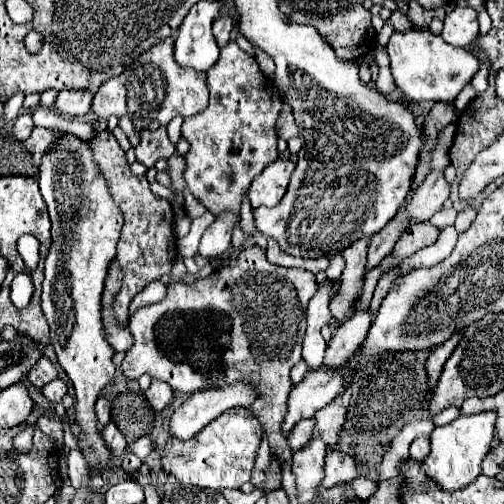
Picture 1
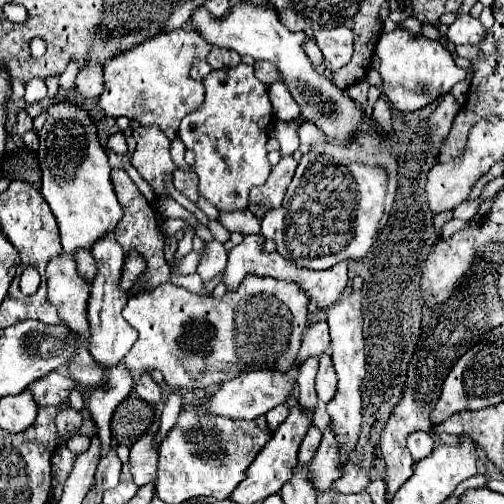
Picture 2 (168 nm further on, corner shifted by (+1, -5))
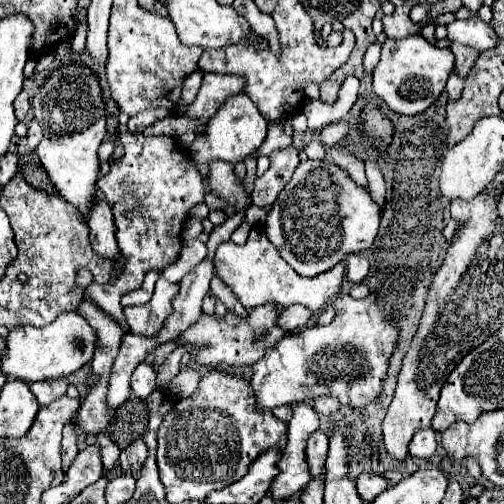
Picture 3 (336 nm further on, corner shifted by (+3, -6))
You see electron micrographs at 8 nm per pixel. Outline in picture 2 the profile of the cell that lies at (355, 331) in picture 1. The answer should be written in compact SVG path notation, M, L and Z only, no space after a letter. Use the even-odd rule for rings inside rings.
M321 354L321 358L319 358L319 372L315 378L315 390L317 390L317 396L323 404L327 404L337 392L337 374L333 370L333 362L331 362L329 354Z

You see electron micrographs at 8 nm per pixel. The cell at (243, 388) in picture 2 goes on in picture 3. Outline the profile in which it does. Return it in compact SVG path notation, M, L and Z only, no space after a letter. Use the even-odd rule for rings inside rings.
M343 293L335 299L335 319L325 325L313 325L285 335L271 347L251 371L249 385L255 397L255 409L269 411L281 405L311 401L317 395L333 395L343 405L363 407L381 391L389 357L397 345L397 329L375 305L375 297L353 299Z

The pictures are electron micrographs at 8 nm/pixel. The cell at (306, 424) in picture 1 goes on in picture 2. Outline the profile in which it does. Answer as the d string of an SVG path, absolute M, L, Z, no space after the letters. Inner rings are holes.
M311 426L307 430L307 434L305 434L303 442L301 442L301 448L299 448L299 462L303 466L307 466L311 462L311 458L315 456L315 452L319 448L319 442L321 442L321 436L323 436L323 432L317 426Z

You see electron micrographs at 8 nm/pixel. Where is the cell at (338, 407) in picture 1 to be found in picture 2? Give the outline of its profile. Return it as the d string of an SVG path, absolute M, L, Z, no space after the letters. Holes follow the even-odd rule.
M327 426L323 430L321 446L309 464L311 470L311 482L317 492L325 492L331 488L331 484L337 480L339 468L337 468L337 438L333 434L333 428Z

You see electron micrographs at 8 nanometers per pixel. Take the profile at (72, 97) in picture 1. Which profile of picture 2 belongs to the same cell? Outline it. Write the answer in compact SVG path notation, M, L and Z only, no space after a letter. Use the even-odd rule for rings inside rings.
M91 62L81 68L75 82L75 94L81 98L99 98L101 92L103 92L103 66Z

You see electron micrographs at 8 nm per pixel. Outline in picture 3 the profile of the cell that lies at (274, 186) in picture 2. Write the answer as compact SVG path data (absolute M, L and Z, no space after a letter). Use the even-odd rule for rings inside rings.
M295 147L273 151L269 159L271 167L261 177L255 179L255 187L251 191L251 205L257 205L265 211L271 209L273 201L277 199L277 195L287 185L287 181L291 179L293 171L299 165L299 155Z

